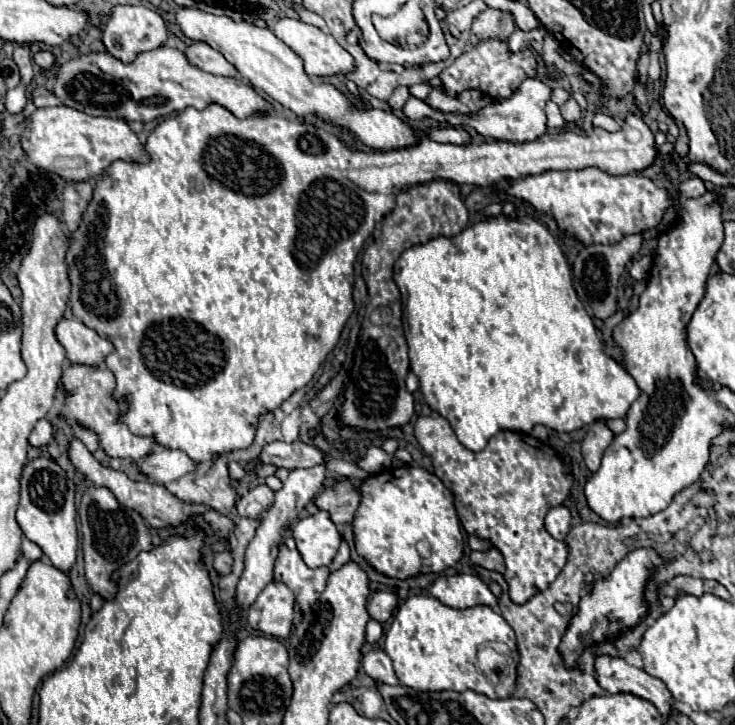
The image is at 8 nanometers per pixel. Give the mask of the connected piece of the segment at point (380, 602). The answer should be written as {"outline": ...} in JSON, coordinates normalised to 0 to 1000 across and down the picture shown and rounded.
{"outline":[[[510,817],[499,833],[502,850],[518,861],[532,855],[537,839],[540,839],[540,822],[535,817]]]}

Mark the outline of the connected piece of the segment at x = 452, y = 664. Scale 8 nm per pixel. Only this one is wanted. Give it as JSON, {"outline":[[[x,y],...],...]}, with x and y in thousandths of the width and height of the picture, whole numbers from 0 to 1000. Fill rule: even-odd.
{"outline":[[[559,822],[537,847],[532,866],[524,877],[524,899],[535,910],[537,930],[548,946],[567,954],[600,952],[644,952],[665,963],[693,963],[701,943],[701,927],[693,930],[693,943],[671,943],[646,919],[649,897],[660,886],[684,886],[703,902],[701,874],[682,847],[665,836],[646,839],[611,839],[586,822]]]}

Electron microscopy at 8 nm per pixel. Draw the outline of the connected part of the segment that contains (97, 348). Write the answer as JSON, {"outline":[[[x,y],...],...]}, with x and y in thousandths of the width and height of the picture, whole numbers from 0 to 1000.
{"outline":[[[86,439],[75,452],[78,469],[91,486],[91,494],[99,502],[116,502],[124,508],[137,508],[143,502],[143,491],[156,486],[156,477],[129,461],[129,455],[118,452],[110,441]]]}

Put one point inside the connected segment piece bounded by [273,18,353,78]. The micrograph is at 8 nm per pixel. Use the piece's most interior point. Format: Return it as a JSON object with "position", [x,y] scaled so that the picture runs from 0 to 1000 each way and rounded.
{"position":[438,76]}

